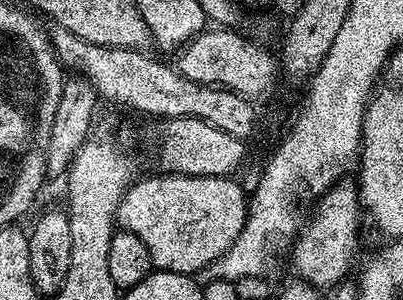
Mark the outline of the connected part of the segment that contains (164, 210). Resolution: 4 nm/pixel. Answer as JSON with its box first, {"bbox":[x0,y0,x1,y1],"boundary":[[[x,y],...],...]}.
{"bbox":[116,173,249,276],"boundary":[[[157,173],[157,178],[144,178],[133,181],[116,209],[116,226],[130,232],[146,244],[152,264],[156,270],[169,270],[189,276],[207,271],[212,262],[218,261],[234,244],[247,220],[249,199],[246,190],[235,182],[235,177],[216,177],[202,175]]]}

